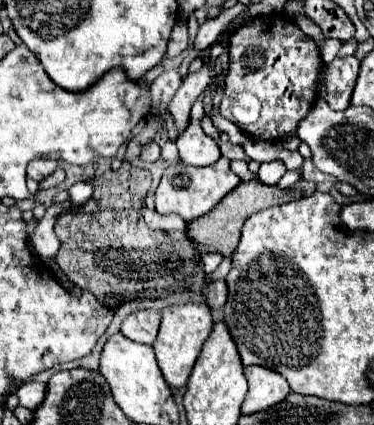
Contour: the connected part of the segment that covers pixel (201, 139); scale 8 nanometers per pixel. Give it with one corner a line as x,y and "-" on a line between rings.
202,93
200,99
194,103
194,107
192,107
192,121
190,121
188,129
176,139
176,145
178,145
178,151
180,151
180,159
182,159
186,165
208,167
208,165
212,165
212,163
218,161
218,157
220,157
220,147
218,147
218,143
216,143
212,137
208,137
208,135
202,131
202,127
200,127
200,119
204,117
202,97
204,97
204,93

